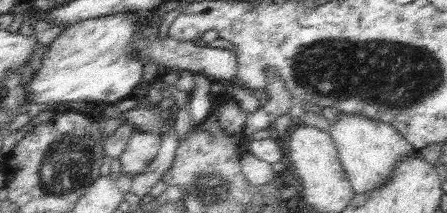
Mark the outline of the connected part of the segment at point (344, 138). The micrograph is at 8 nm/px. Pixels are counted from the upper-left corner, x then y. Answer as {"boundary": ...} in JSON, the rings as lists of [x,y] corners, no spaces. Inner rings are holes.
{"boundary":[[[341,114],[340,119],[330,120],[328,133],[335,140],[339,149],[339,160],[354,186],[355,192],[367,194],[383,186],[395,172],[395,166],[416,153],[408,142],[407,138],[400,135],[390,124],[378,122],[366,118],[361,114]]]}

